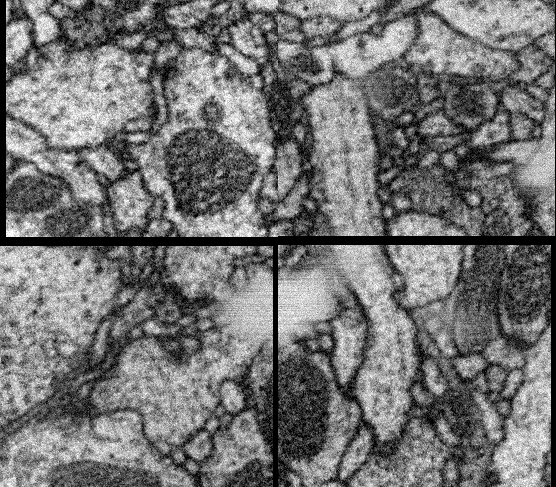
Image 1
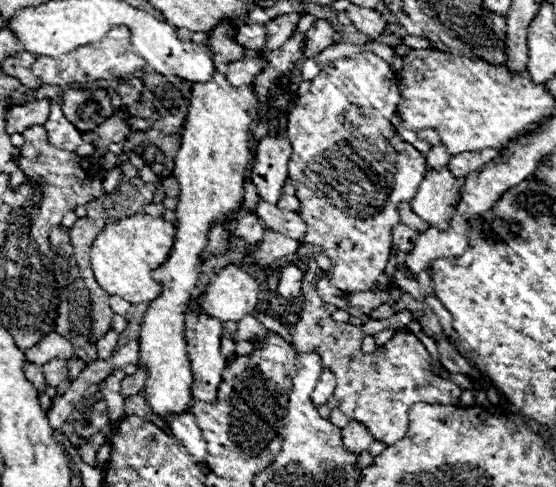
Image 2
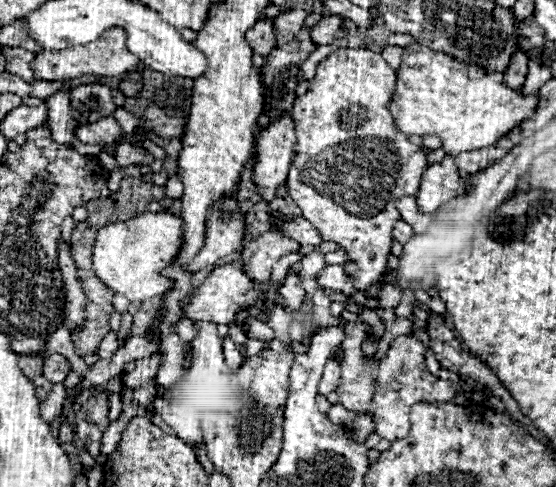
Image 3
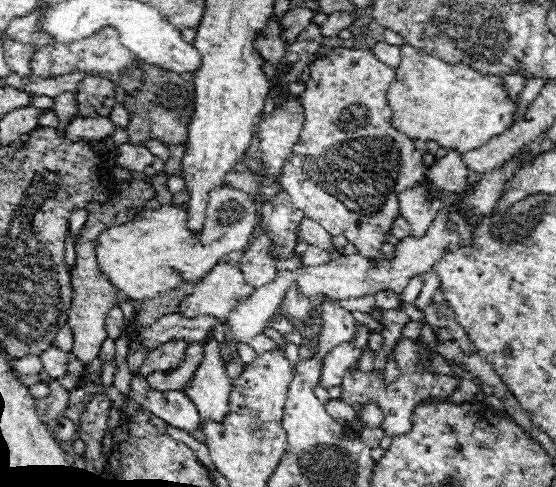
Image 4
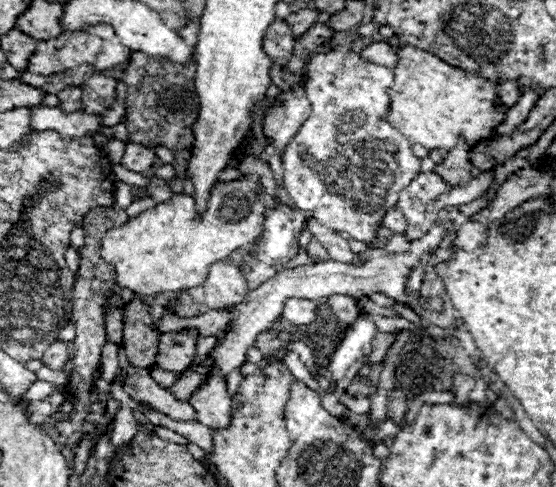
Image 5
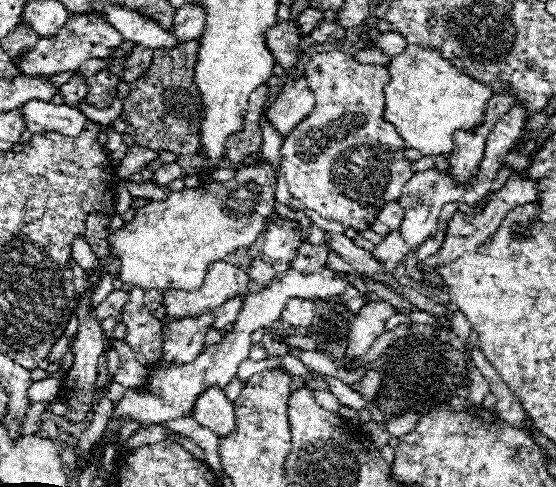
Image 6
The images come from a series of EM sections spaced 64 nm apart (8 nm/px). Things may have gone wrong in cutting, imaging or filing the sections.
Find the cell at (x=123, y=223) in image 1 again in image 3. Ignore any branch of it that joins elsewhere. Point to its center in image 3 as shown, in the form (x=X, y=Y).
(x=442, y=182)

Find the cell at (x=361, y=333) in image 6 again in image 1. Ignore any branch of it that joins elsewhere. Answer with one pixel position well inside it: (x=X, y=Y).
(x=233, y=398)

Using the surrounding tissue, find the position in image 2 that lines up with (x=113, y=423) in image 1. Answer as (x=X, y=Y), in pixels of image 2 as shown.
(x=437, y=421)

